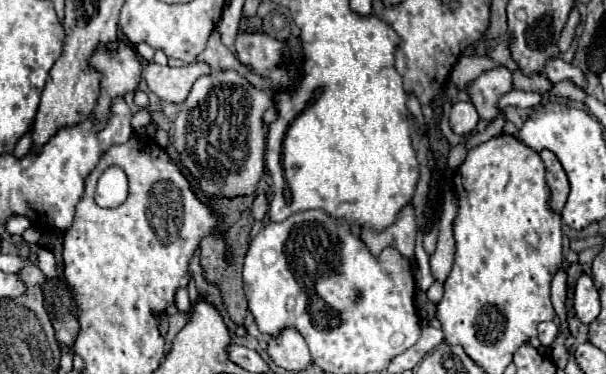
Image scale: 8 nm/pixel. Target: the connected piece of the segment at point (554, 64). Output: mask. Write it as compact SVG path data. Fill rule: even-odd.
M557 56L549 58L549 60L545 62L543 70L551 83L557 83L561 80L569 79L575 82L575 84L580 88L584 89L586 87L587 82L586 77L583 76L583 72L581 72L579 68L575 68L575 66L571 66L571 64L563 62L563 60L557 58Z

